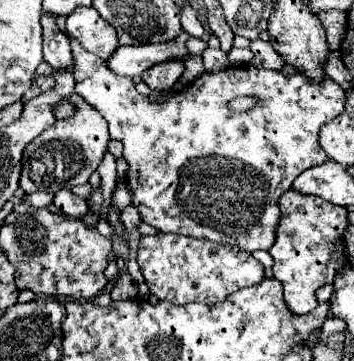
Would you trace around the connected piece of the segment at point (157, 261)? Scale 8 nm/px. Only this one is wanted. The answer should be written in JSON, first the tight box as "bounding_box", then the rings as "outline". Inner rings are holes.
{"bounding_box":[138,234,264,304],"outline":[[[156,234],[142,236],[138,248],[138,264],[150,294],[172,304],[216,304],[226,300],[232,292],[258,284],[264,278],[264,266],[252,258],[252,254],[212,244],[208,240],[196,240],[180,234]]]}

